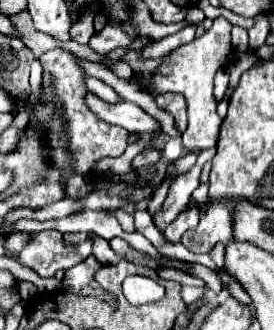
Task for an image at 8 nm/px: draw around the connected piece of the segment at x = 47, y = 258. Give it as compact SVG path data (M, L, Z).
M41 231L23 249L19 263L31 267L42 278L51 278L57 269L69 269L71 265L77 265L87 255L91 255L92 246L92 239L88 238L79 247L67 247L61 232Z

